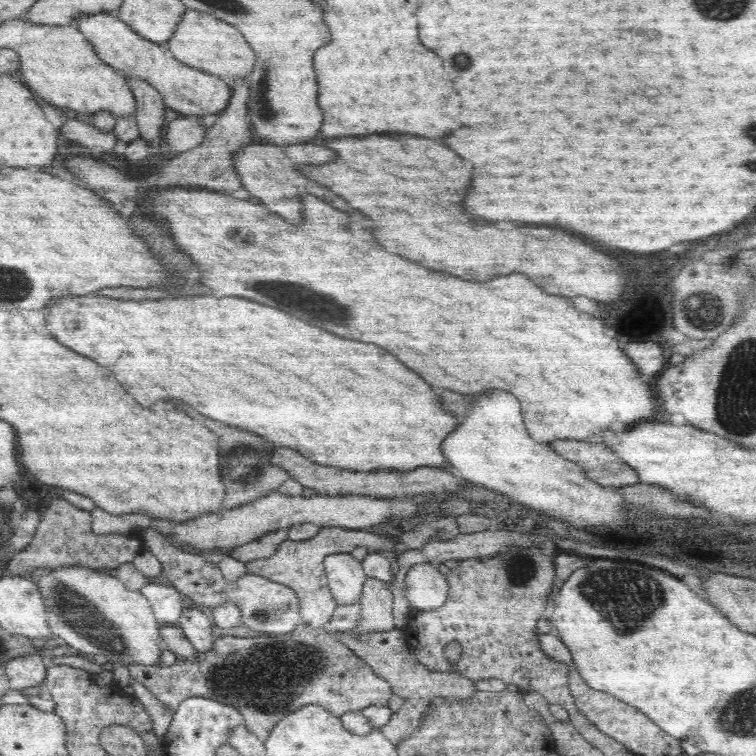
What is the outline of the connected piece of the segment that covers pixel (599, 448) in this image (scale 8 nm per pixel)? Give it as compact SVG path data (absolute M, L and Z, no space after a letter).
M556 440L550 442L552 448L560 448L562 457L575 462L583 468L588 480L593 480L604 487L618 488L635 485L639 482L635 470L618 458L618 455L601 443L585 440Z

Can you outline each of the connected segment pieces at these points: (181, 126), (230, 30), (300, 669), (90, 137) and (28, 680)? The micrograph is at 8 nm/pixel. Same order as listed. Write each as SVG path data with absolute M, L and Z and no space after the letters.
M212 113L211 116L203 117L196 115L179 116L169 122L163 141L166 142L170 154L176 156L198 146L203 141L206 129L210 128L216 119L217 115Z
M191 8L182 14L165 46L180 62L226 80L247 77L255 61L253 48L246 43L246 38L235 26Z
M300 623L292 632L279 635L260 634L255 637L237 637L234 633L223 636L213 642L213 647L198 658L187 660L179 658L172 666L143 666L132 664L127 667L134 679L144 685L158 700L174 712L187 698L203 696L215 699L238 709L245 718L245 726L262 742L266 742L270 730L282 720L283 716L300 710L308 704L318 704L334 715L342 716L348 711L361 711L370 705L387 706L394 691L390 681L380 678L372 669L344 646L324 627L312 628Z
M68 117L66 124L62 124L58 130L64 136L63 141L74 141L75 144L90 148L94 154L99 151L106 153L121 149L113 130L100 131L88 119Z
M40 655L14 657L6 662L5 672L12 690L24 690L45 682L48 670L47 660Z

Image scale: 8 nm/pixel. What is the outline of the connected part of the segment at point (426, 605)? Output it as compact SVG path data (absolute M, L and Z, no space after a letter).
M422 563L411 566L402 582L405 582L409 606L425 611L438 608L446 602L449 582L435 565Z

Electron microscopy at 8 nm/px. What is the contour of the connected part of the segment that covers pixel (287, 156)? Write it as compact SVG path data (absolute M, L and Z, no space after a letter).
M250 143L240 147L235 152L234 168L240 178L244 189L248 190L250 198L260 198L272 212L280 214L288 222L302 222L302 212L298 196L310 195L322 198L324 202L332 204L338 210L344 212L356 212L352 206L348 206L346 200L338 198L334 192L330 192L324 186L318 186L316 182L306 178L304 174L297 170L300 165L323 165L336 158L334 150L314 146L312 143L301 145L272 145L270 143Z

